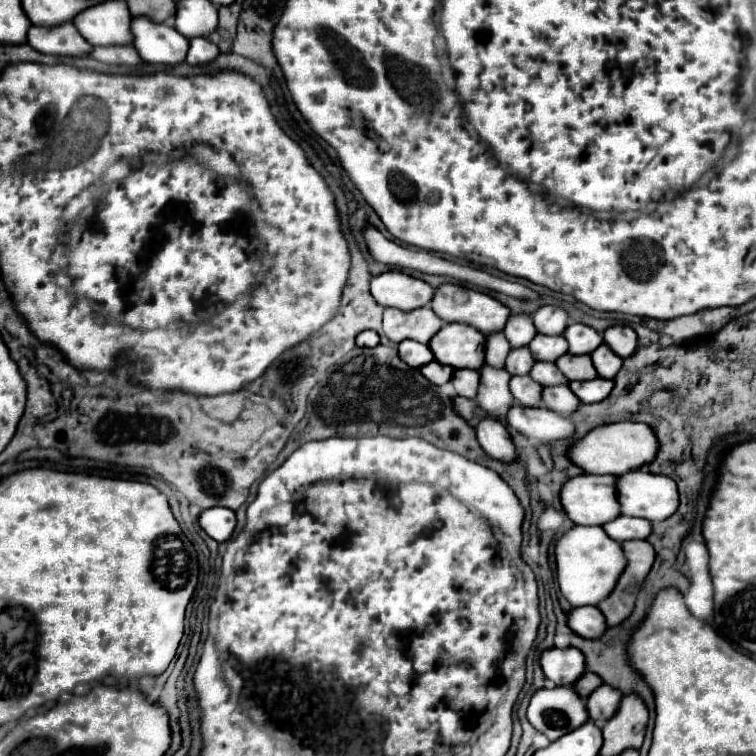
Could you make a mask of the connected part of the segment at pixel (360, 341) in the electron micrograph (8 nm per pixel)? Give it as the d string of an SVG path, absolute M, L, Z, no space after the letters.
M363 330L361 334L357 334L355 338L357 346L367 346L367 348L373 348L379 344L379 334L375 330Z

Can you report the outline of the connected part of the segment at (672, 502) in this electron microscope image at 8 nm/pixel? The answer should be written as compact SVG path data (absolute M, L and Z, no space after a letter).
M641 470L623 474L617 482L617 492L625 516L647 518L651 522L669 518L679 506L677 484L661 474L645 474Z

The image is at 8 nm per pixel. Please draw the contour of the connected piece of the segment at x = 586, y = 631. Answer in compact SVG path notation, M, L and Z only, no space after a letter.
M583 606L583 608L571 610L569 626L575 634L589 640L601 638L607 632L605 618L601 618L601 610L597 610L597 606Z

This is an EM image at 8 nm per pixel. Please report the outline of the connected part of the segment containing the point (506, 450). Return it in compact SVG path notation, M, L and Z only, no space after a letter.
M485 418L477 424L477 440L485 454L489 454L493 460L503 464L513 464L519 460L517 448L513 444L513 438L509 430L495 418Z

